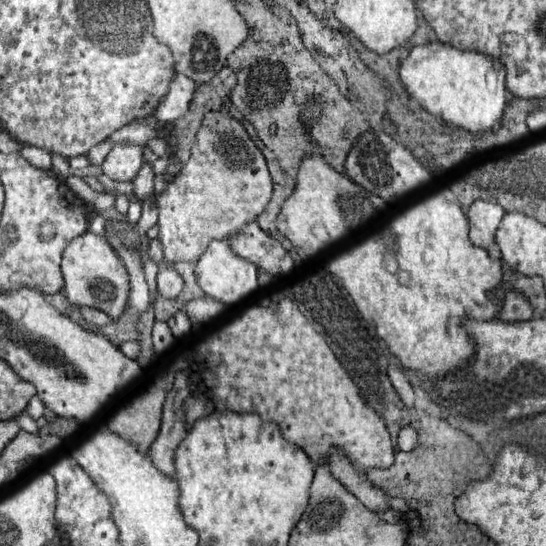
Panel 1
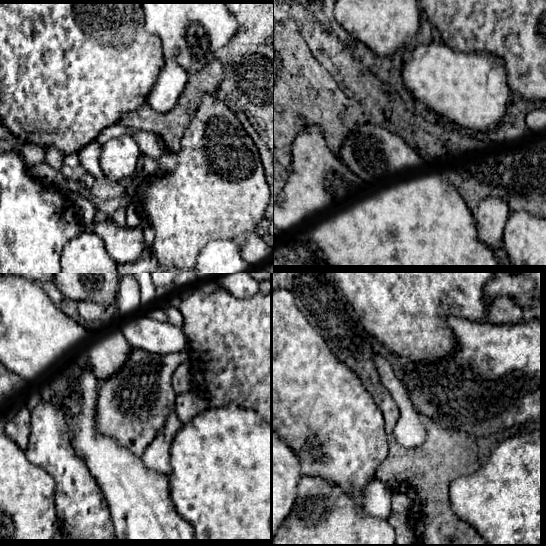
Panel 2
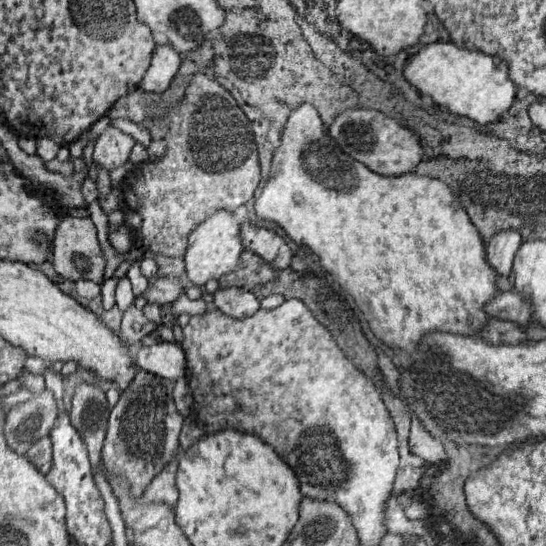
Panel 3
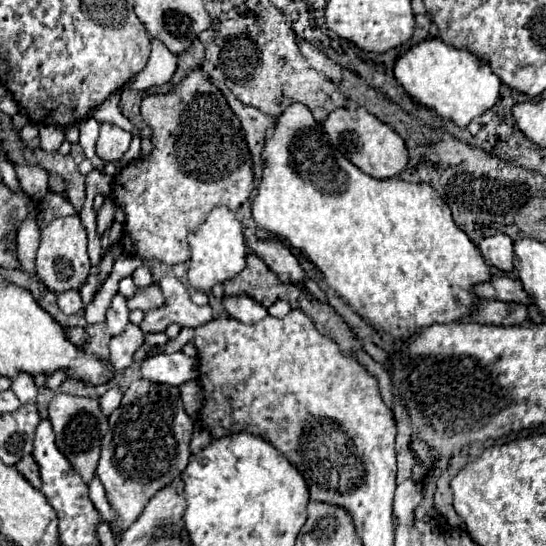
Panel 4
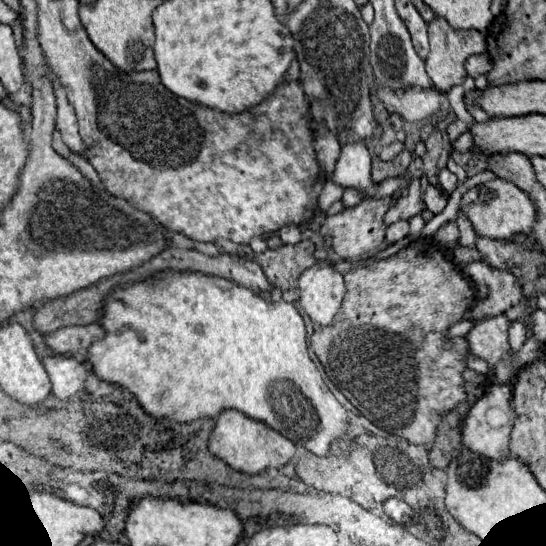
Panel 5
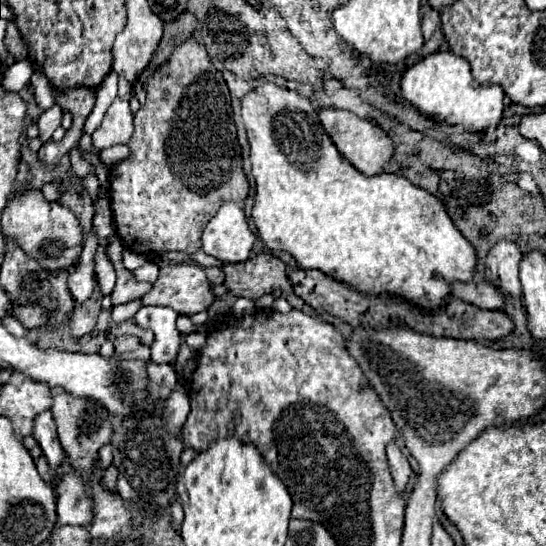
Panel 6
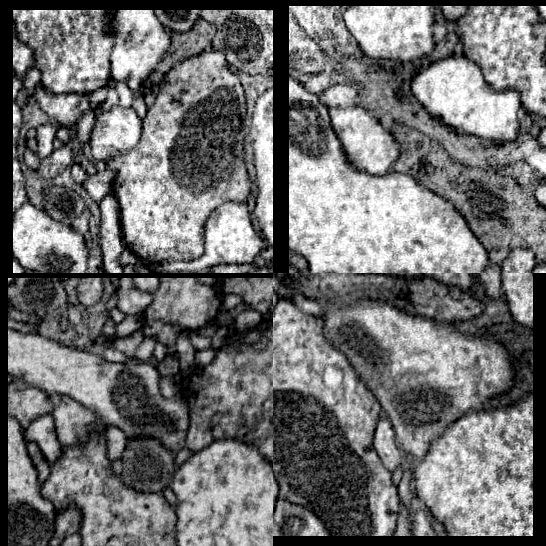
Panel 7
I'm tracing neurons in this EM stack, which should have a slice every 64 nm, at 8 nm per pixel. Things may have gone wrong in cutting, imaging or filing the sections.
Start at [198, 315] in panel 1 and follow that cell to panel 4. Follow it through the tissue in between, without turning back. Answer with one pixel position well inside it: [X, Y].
[150, 298]

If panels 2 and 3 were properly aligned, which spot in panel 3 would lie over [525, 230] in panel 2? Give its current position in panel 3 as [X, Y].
[534, 255]

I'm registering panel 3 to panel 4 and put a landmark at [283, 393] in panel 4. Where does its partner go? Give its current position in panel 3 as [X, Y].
[272, 388]

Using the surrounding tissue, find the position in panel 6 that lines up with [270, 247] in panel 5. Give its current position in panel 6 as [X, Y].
[270, 298]

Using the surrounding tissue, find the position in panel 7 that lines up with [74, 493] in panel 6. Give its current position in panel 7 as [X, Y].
[75, 500]

